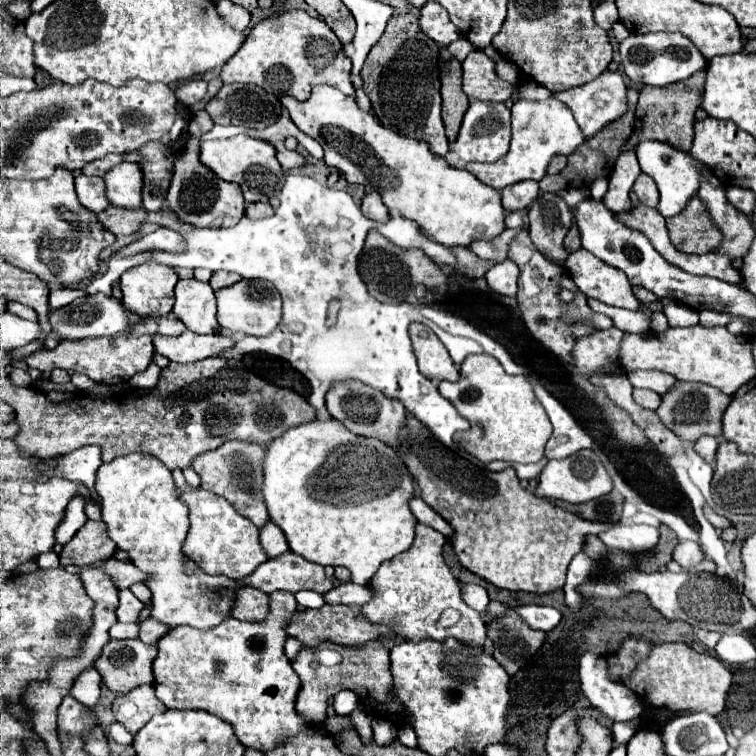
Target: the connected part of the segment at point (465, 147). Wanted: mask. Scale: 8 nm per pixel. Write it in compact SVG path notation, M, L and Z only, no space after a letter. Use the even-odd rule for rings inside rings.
M470 100L470 108L464 114L464 122L460 128L460 134L456 138L456 144L452 146L460 160L464 162L496 162L500 156L508 152L510 144L510 110L502 104L494 102L482 102L482 100Z

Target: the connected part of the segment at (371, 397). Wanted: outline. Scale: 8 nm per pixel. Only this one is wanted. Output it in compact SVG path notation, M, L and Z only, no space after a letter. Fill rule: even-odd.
M350 380L350 382L334 386L326 394L326 408L328 408L330 416L336 418L338 422L342 422L350 432L356 432L358 436L374 436L374 438L382 440L384 444L398 448L400 426L404 426L404 422L406 422L406 408L398 400L390 400L382 392L370 388L362 382Z

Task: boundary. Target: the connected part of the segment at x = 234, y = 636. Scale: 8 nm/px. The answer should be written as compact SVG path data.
M278 590L278 592L272 592L268 594L268 602L270 602L270 608L268 608L268 618L264 618L264 622L242 622L236 618L226 618L220 625L208 630L196 630L196 628L190 628L190 626L178 626L178 628L172 628L166 636L162 636L162 640L158 640L158 656L154 660L154 690L156 690L156 698L160 702L164 702L166 708L178 708L178 710L204 710L208 714L214 714L218 718L222 718L224 722L232 724L238 740L248 746L248 748L256 748L260 752L268 752L272 750L282 738L286 736L294 736L302 730L302 724L296 716L296 710L294 710L294 700L296 700L296 694L298 694L298 688L300 688L300 680L296 678L296 672L292 670L286 654L284 654L284 644L288 640L288 622L292 620L292 616L296 614L298 610L298 602L294 598L292 592L284 592L284 590Z

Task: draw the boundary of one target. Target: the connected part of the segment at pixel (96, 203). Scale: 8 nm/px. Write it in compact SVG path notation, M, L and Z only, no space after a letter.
M78 174L76 176L76 192L78 192L78 200L82 206L86 206L90 212L100 212L108 208L108 198L106 198L106 190L104 190L104 180L98 176L84 176Z

